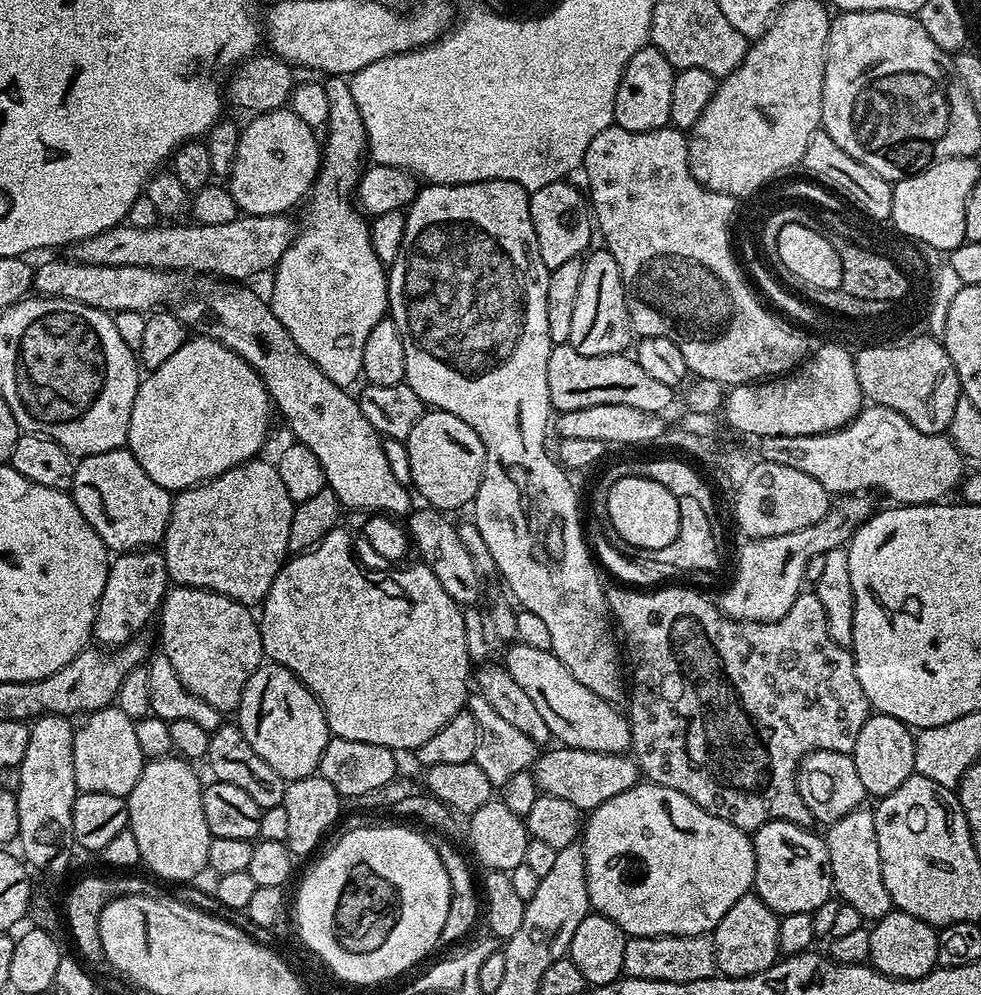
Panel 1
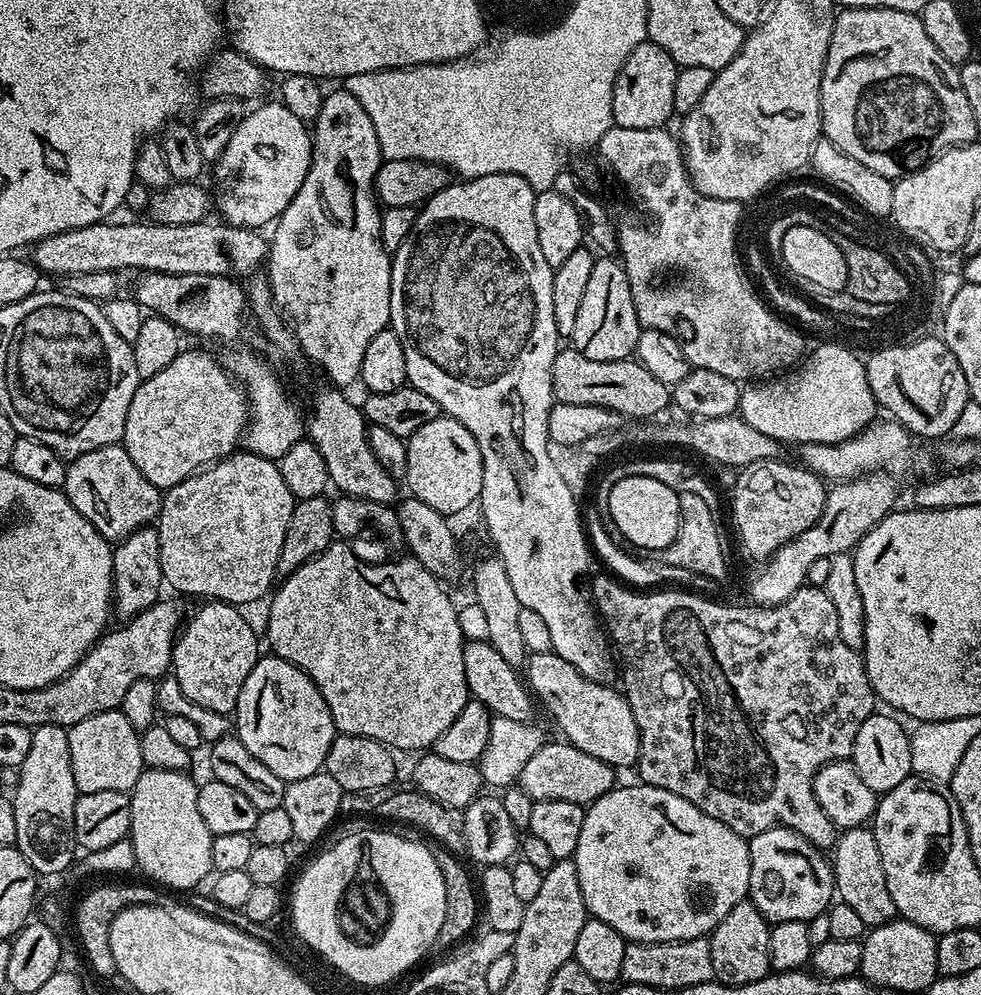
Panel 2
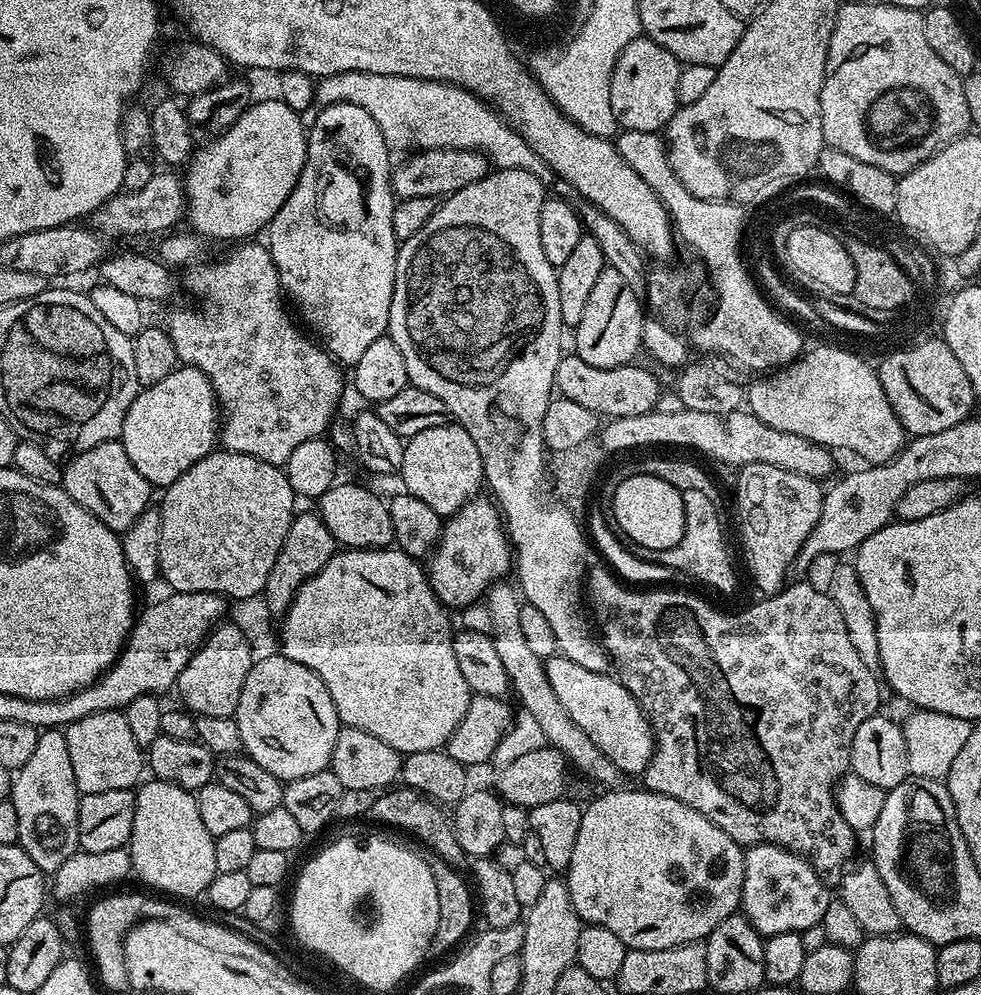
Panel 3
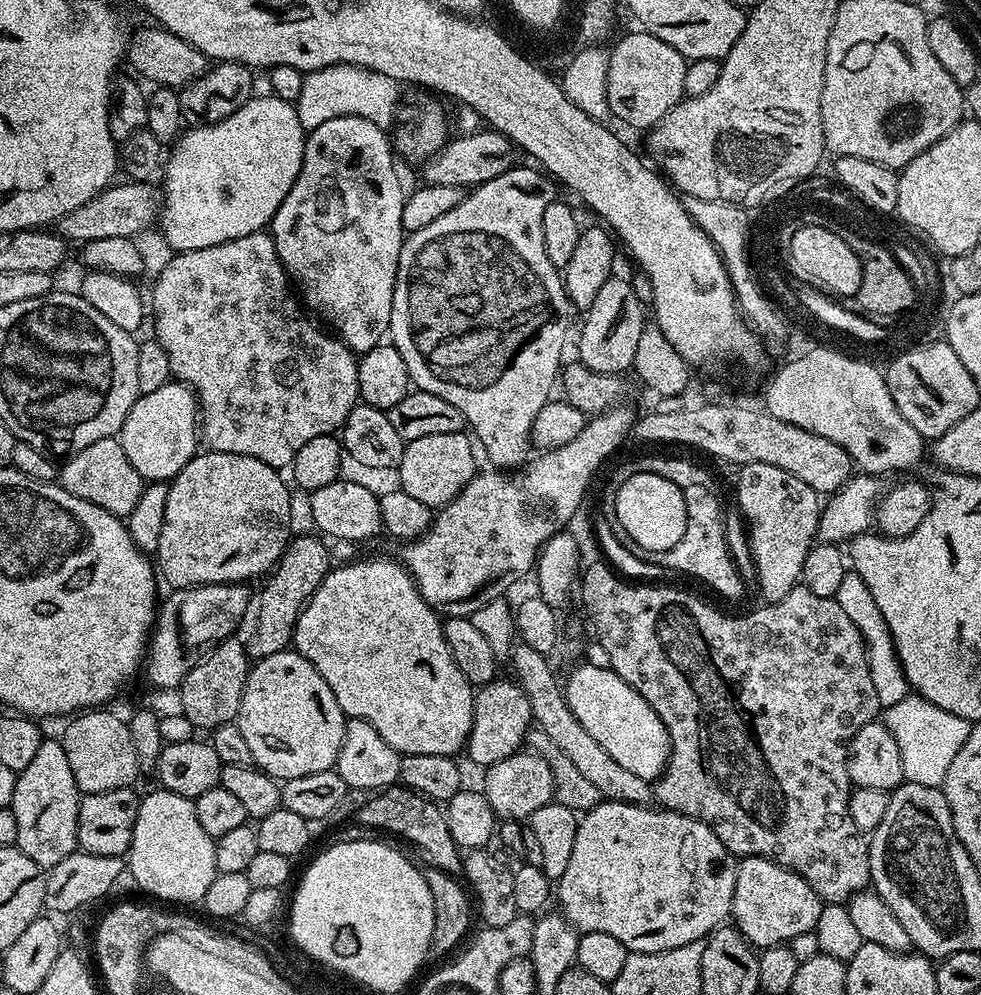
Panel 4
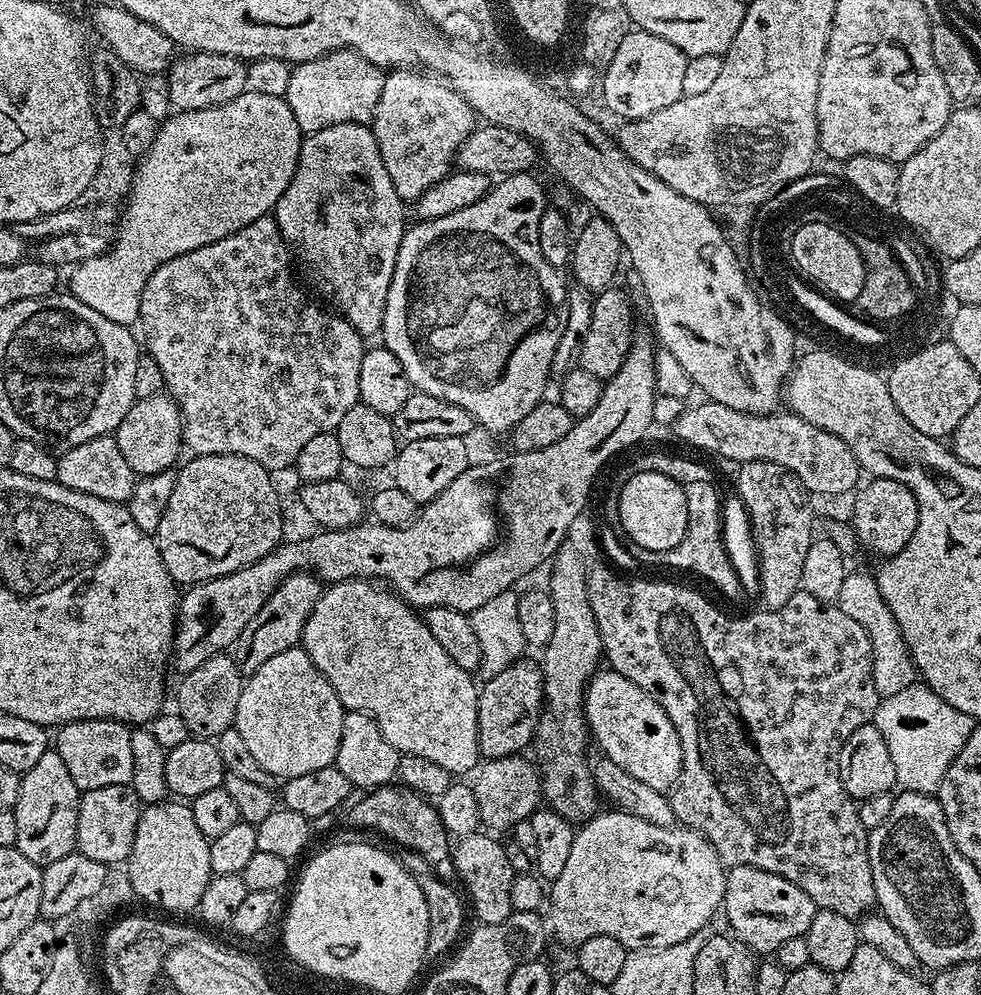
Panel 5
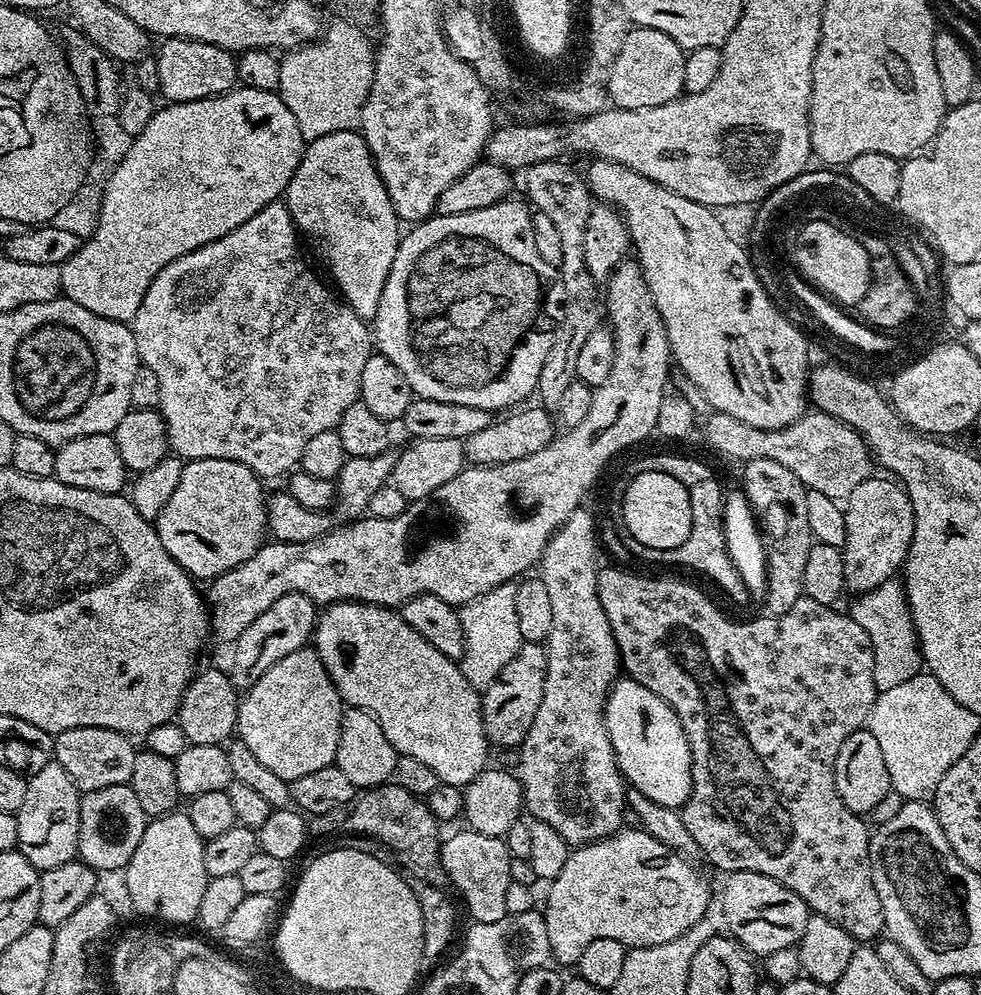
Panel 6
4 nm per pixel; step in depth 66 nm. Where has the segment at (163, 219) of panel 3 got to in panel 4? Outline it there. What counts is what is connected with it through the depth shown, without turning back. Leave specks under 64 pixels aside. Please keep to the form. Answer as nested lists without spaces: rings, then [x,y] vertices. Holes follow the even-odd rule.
[[[127,181],[126,184],[115,183],[109,185],[98,193],[90,202],[84,206],[68,212],[56,222],[57,233],[64,237],[65,241],[85,244],[91,240],[108,237],[135,237],[136,233],[148,227],[157,219],[162,198],[159,189],[153,187],[151,181],[134,182]]]

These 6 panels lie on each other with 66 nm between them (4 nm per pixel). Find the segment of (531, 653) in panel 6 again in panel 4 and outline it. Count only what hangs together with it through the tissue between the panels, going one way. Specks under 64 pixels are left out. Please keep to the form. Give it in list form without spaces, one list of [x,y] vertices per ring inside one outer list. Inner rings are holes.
[[[494,679],[475,693],[472,701],[472,729],[468,735],[466,753],[481,766],[502,762],[502,758],[510,758],[515,752],[521,751],[533,724],[530,702],[515,679]]]

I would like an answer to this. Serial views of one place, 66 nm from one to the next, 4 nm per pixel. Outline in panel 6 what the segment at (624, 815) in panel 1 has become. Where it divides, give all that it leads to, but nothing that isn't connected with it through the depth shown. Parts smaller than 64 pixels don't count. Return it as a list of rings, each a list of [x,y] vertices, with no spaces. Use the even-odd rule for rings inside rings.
[[[624,826],[611,836],[573,847],[566,858],[566,866],[562,866],[562,874],[547,885],[548,901],[542,904],[546,934],[550,937],[551,959],[557,960],[557,965],[579,965],[586,946],[598,942],[598,938],[614,938],[614,942],[622,942],[631,950],[662,946],[662,942],[674,942],[674,938],[686,934],[690,926],[710,912],[708,880],[688,860],[691,859],[687,855],[667,848],[639,826]]]

